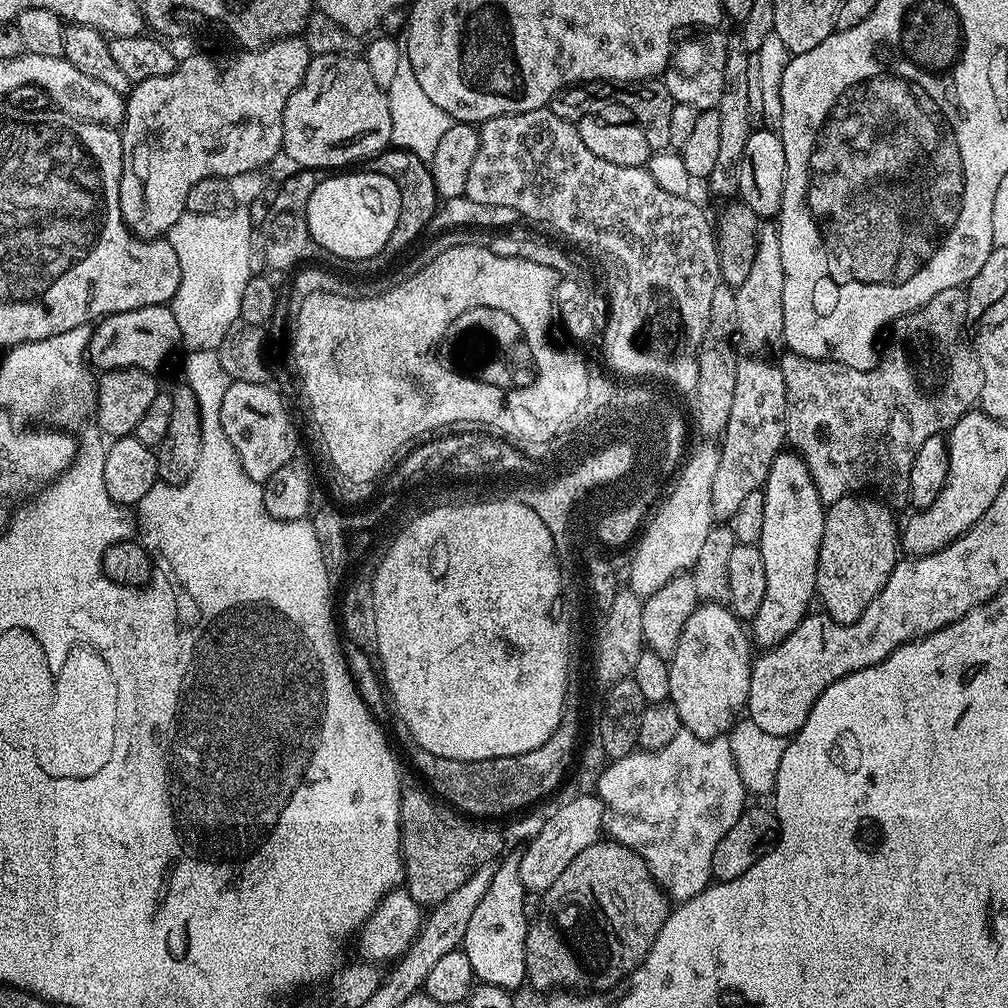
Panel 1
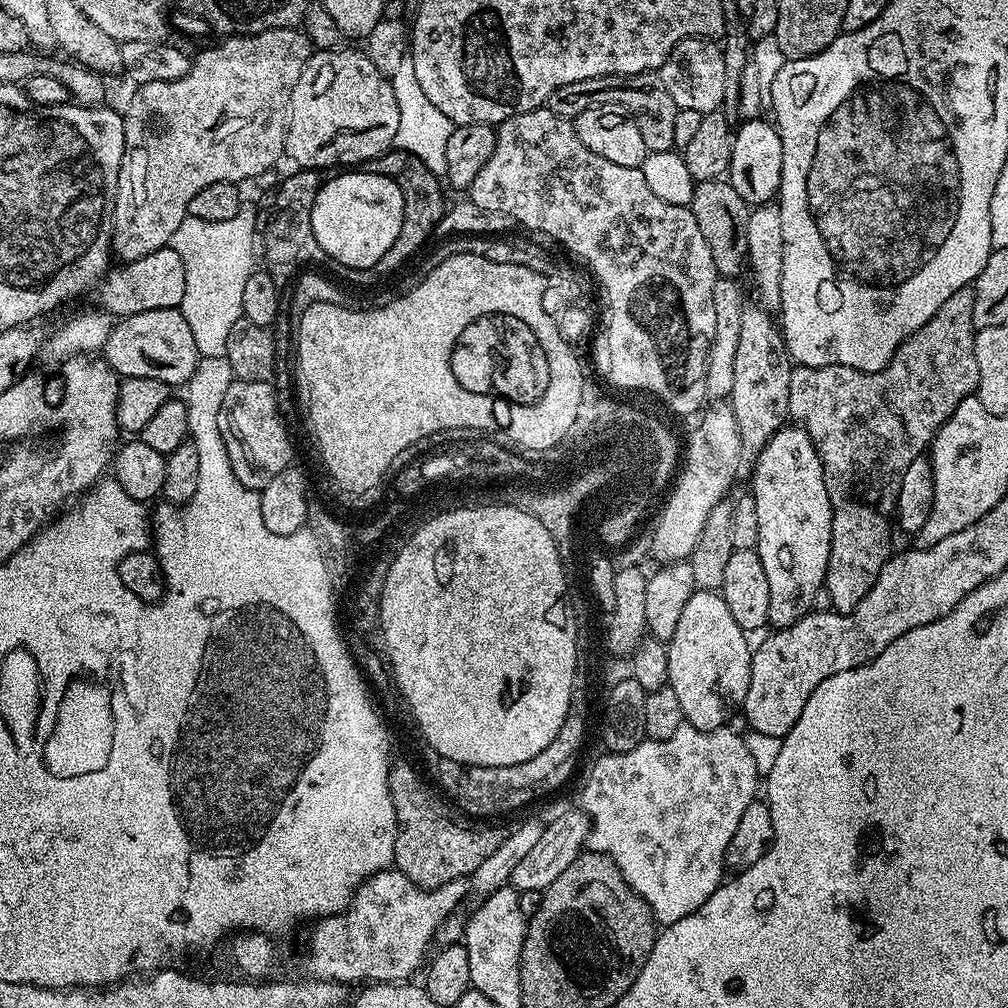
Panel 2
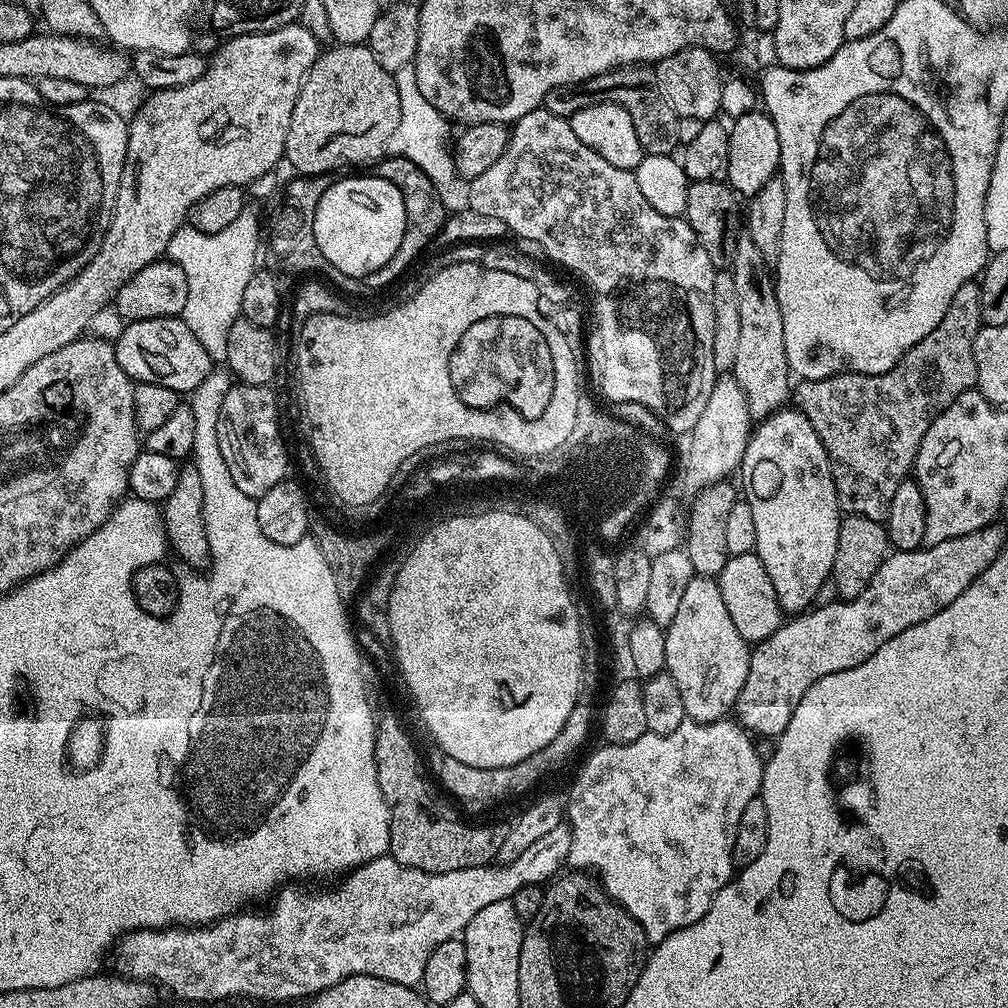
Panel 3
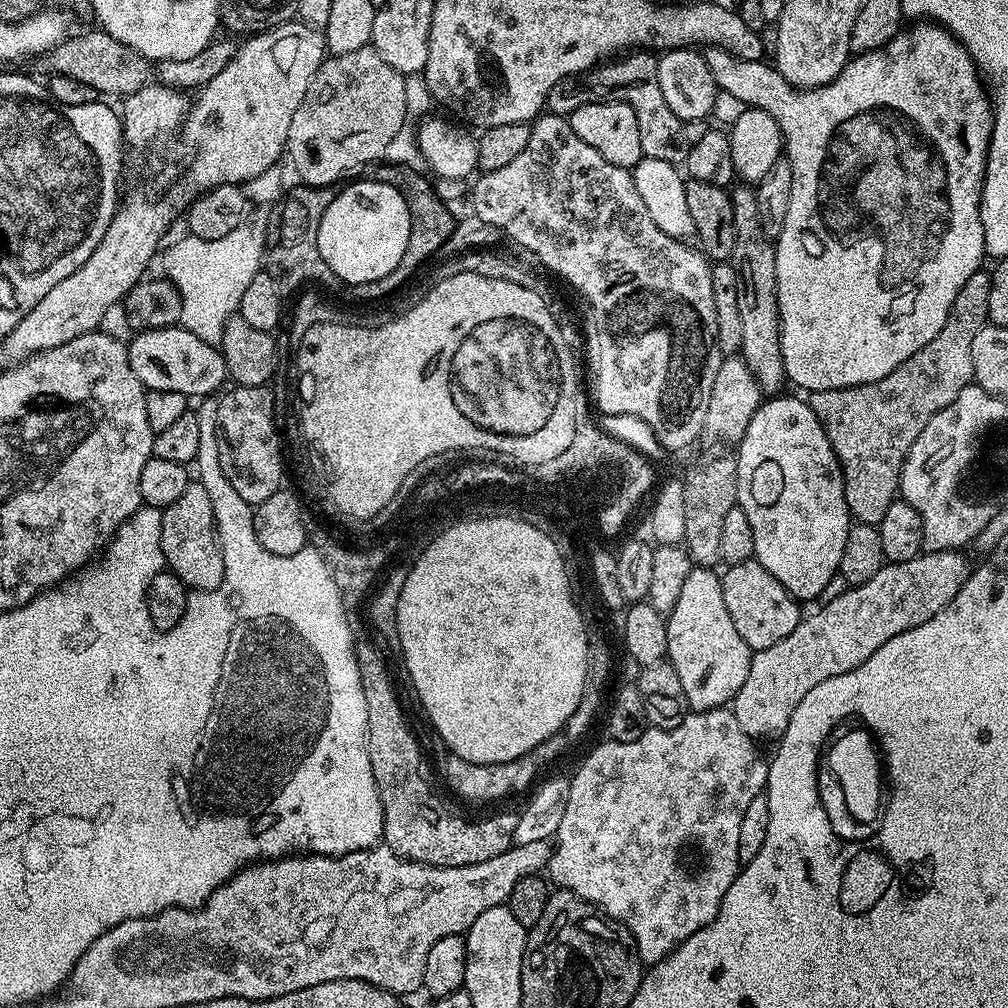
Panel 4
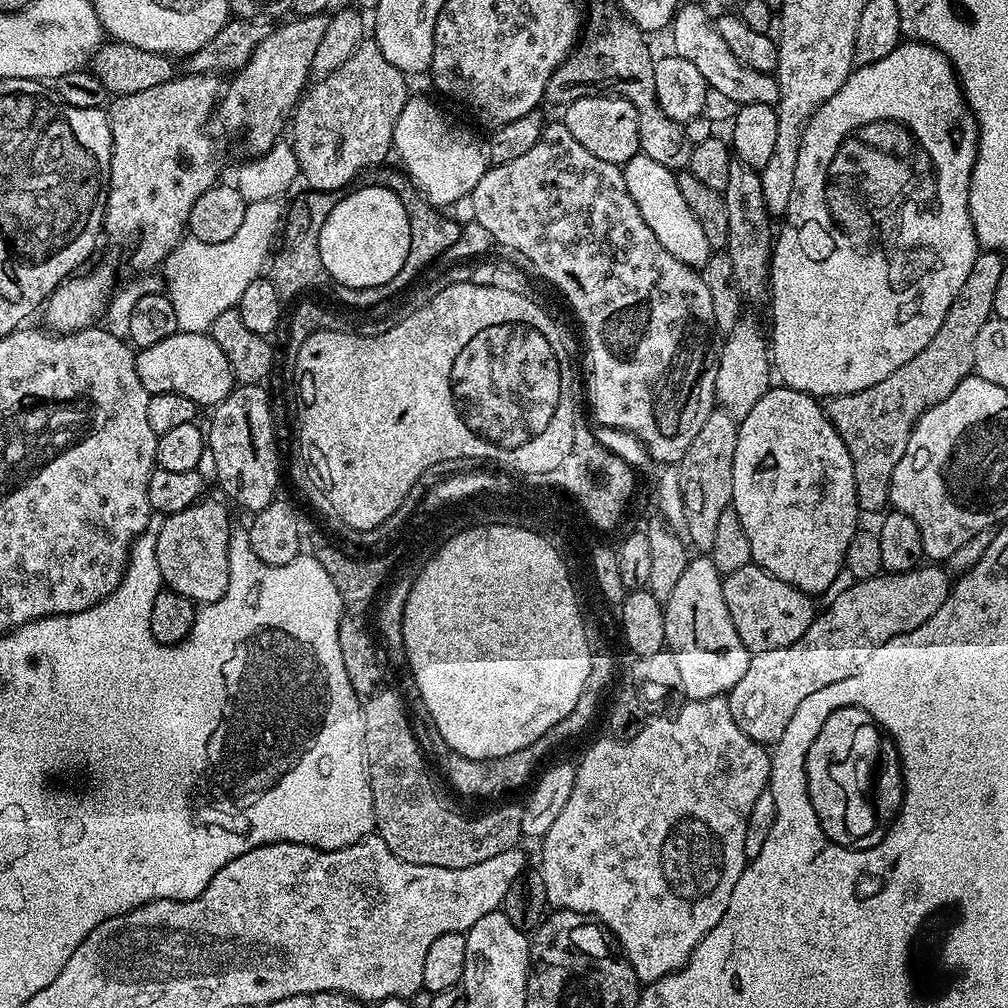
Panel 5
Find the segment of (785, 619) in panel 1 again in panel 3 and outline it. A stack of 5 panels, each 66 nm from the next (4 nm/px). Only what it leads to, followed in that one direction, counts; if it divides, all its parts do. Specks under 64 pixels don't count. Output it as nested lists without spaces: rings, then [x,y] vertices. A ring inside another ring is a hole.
[[[785,406],[781,408],[780,411],[775,412],[772,416],[767,416],[764,420],[759,421],[751,429],[748,445],[744,451],[744,461],[740,463],[738,472],[739,475],[744,475],[744,488],[742,484],[743,499],[747,500],[750,510],[754,513],[755,553],[760,557],[762,566],[766,566],[766,574],[770,574],[770,582],[774,582],[774,594],[778,594],[778,602],[781,608],[788,614],[799,614],[809,611],[815,605],[816,595],[822,586],[822,582],[826,582],[831,577],[834,558],[838,554],[838,532],[842,519],[840,503],[836,497],[836,487],[832,477],[830,458],[826,454],[826,446],[822,446],[822,438],[818,438],[818,430],[814,430],[814,426],[810,426],[810,418],[806,418],[806,414],[802,414],[795,407]]]

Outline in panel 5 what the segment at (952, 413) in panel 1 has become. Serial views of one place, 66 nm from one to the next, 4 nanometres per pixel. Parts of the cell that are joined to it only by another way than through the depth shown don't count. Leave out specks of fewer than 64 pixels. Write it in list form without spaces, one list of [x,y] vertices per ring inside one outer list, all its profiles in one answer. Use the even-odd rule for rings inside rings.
[[[981,251],[976,257],[974,266],[970,266],[970,275],[966,277],[966,283],[962,290],[958,290],[958,298],[950,302],[950,310],[942,322],[942,330],[926,342],[926,347],[906,366],[898,366],[894,374],[882,378],[882,382],[874,382],[866,390],[858,390],[854,394],[838,394],[827,397],[822,407],[826,418],[838,430],[842,442],[846,442],[846,450],[850,450],[850,458],[854,462],[854,482],[856,483],[856,501],[860,503],[861,513],[876,512],[880,507],[888,504],[888,483],[894,474],[894,466],[898,466],[902,454],[906,454],[906,442],[910,442],[912,427],[930,410],[930,406],[938,406],[942,398],[950,398],[950,393],[958,382],[974,372],[974,342],[978,342],[978,330],[986,326],[986,322],[993,319],[994,313],[994,289],[998,286],[998,277],[1006,266],[1006,260],[999,252]]]

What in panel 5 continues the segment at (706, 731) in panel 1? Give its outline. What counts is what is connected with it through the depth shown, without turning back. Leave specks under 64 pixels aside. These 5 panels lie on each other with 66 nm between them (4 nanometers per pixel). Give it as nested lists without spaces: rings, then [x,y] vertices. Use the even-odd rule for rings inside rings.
[[[696,554],[689,559],[686,571],[682,573],[682,579],[674,585],[670,598],[663,601],[664,642],[667,651],[672,652],[678,661],[684,694],[688,700],[705,700],[725,695],[742,679],[742,674],[746,674],[750,653],[746,646],[742,646],[742,638],[738,638],[734,622],[730,622],[730,610],[726,610],[726,598],[722,598],[723,585],[722,573],[714,566],[711,555]]]

